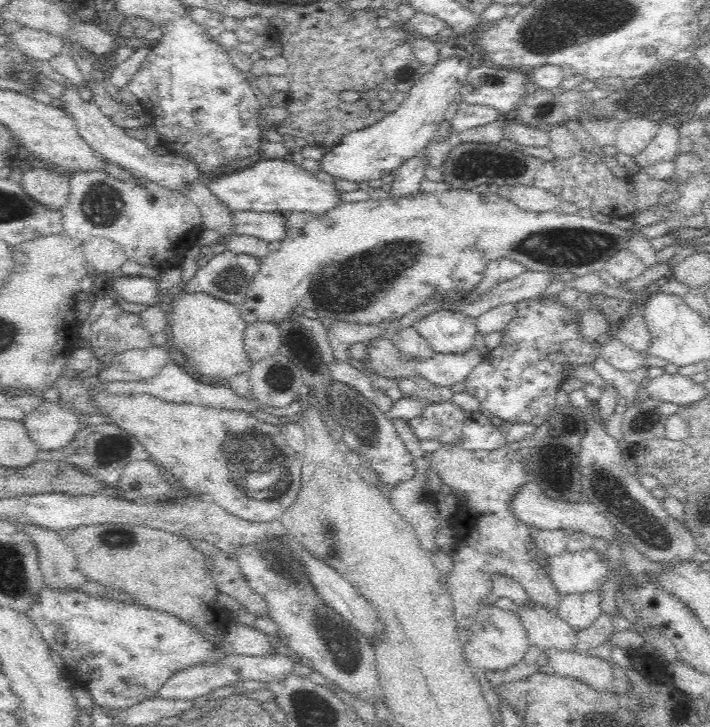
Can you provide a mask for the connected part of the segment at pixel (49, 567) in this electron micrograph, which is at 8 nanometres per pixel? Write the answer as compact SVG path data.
M24 525L21 529L38 547L40 570L46 588L52 591L82 591L88 580L64 538L34 525Z

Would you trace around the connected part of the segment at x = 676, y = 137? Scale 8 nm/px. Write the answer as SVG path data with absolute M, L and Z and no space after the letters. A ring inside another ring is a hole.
M666 120L659 126L652 142L638 155L635 156L638 166L650 166L657 162L674 160L679 154L680 131L678 124Z

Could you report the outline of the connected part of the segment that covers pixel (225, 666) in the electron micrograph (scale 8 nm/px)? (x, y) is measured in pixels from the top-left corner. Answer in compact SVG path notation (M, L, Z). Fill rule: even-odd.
M276 652L264 656L228 655L225 661L217 665L198 665L188 667L173 674L152 698L162 700L192 701L200 696L207 696L211 690L232 685L240 680L262 680L262 682L283 681L288 675L294 673L294 661L288 655Z

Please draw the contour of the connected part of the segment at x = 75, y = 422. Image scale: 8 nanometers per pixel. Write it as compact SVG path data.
M46 400L22 425L38 451L62 450L84 428L78 414Z

